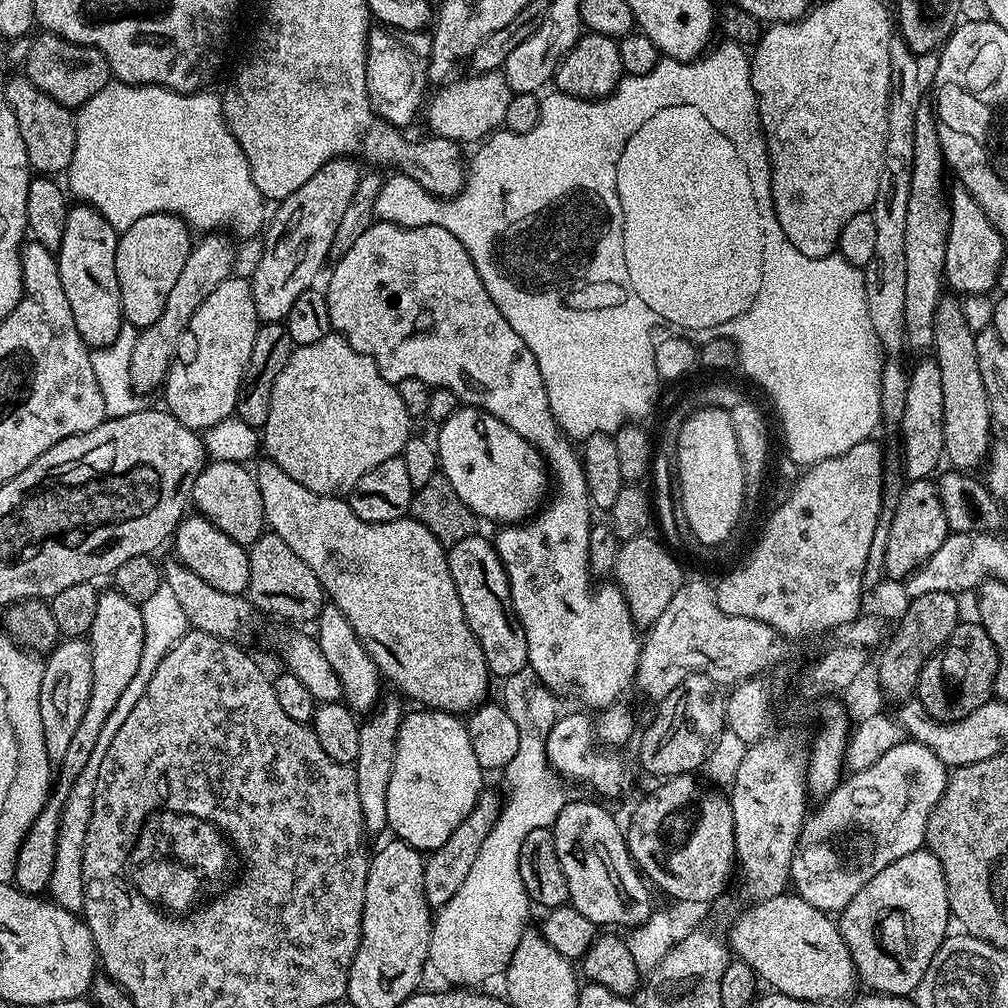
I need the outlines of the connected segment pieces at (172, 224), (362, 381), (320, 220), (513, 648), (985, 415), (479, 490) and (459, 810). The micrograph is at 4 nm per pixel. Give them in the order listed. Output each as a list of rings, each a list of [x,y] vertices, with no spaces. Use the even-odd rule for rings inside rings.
[[[155,212],[146,214],[146,218],[138,218],[134,226],[119,233],[114,266],[118,274],[120,311],[123,319],[127,323],[129,320],[136,330],[149,328],[154,322],[158,322],[158,314],[162,314],[162,306],[166,306],[166,298],[170,298],[170,290],[178,274],[182,274],[182,266],[186,266],[190,251],[188,232],[190,233],[189,225],[180,217]]]
[[[329,334],[326,338],[318,338],[318,342],[293,347],[287,366],[278,374],[278,378],[274,382],[274,390],[270,394],[270,414],[262,429],[262,448],[263,451],[268,451],[265,452],[267,459],[273,460],[278,466],[282,466],[282,470],[286,470],[286,474],[290,474],[290,478],[294,478],[294,482],[302,482],[302,486],[306,486],[306,490],[314,490],[323,496],[347,494],[358,482],[358,478],[362,478],[362,474],[374,470],[374,466],[378,466],[378,462],[386,462],[386,458],[394,458],[403,453],[406,442],[410,439],[411,432],[408,431],[411,430],[413,421],[398,394],[396,385],[386,382],[386,378],[382,378],[382,374],[373,364],[374,361],[371,356],[354,350],[346,343],[343,336]]]
[[[355,159],[331,160],[322,166],[322,170],[318,170],[318,174],[306,178],[306,182],[302,182],[294,194],[275,205],[276,213],[273,216],[271,213],[262,236],[264,253],[258,258],[258,266],[250,277],[256,315],[261,321],[287,321],[290,306],[294,306],[298,294],[317,283],[316,275],[329,259],[328,251],[334,232],[354,195],[361,175],[361,165]]]
[[[477,534],[462,538],[462,542],[447,549],[448,569],[454,578],[458,598],[470,630],[482,646],[482,654],[493,677],[505,678],[529,665],[526,634],[512,605],[512,591],[508,575],[491,539],[483,540]]]
[[[945,295],[934,310],[932,348],[938,370],[942,370],[943,455],[953,469],[972,470],[970,468],[979,464],[981,467],[990,451],[988,438],[994,421],[982,382],[982,370],[978,370],[976,332],[970,328],[961,301],[955,295]]]
[[[461,406],[439,425],[437,432],[440,433],[434,439],[434,444],[438,449],[438,464],[442,475],[448,479],[450,486],[454,486],[454,490],[458,490],[458,498],[462,498],[462,502],[466,502],[468,509],[475,512],[477,517],[501,520],[501,525],[512,526],[527,521],[541,507],[544,487],[548,480],[550,484],[546,461],[535,444],[523,440],[517,432],[510,430],[510,426],[506,426],[506,422],[483,412],[481,408]]]
[[[435,710],[416,711],[420,712],[412,712],[409,716],[407,713],[400,721],[390,786],[386,790],[386,814],[388,828],[395,839],[406,841],[421,854],[429,854],[440,848],[466,819],[485,787],[486,772],[478,766],[478,758],[474,758],[474,746],[470,746],[468,729],[459,715]]]

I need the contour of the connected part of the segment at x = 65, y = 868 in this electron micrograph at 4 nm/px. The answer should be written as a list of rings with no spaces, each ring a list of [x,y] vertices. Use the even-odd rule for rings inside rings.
[[[161,583],[158,590],[154,592],[141,605],[143,614],[143,650],[142,658],[139,659],[138,671],[126,686],[125,692],[118,698],[118,703],[110,712],[106,723],[102,726],[102,731],[98,734],[98,739],[94,744],[93,753],[90,754],[88,762],[82,772],[78,774],[71,791],[63,804],[62,818],[59,819],[58,838],[55,846],[54,869],[50,874],[47,886],[49,899],[59,905],[60,908],[68,912],[79,913],[84,907],[84,879],[82,878],[82,858],[85,852],[86,830],[89,828],[90,814],[93,812],[93,788],[97,782],[99,767],[102,766],[103,755],[106,754],[107,747],[110,746],[111,739],[118,734],[119,727],[126,722],[127,715],[138,704],[138,699],[146,692],[146,687],[154,676],[158,668],[158,663],[169,653],[180,641],[185,633],[189,631],[188,619],[179,605],[178,598],[172,593],[166,583]]]

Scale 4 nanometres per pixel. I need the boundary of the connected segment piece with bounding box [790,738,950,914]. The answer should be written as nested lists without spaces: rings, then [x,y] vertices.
[[[905,739],[904,743],[894,746],[894,750],[886,750],[874,766],[861,772],[852,772],[847,778],[825,797],[820,809],[809,815],[800,830],[800,841],[796,843],[796,853],[792,859],[791,887],[795,895],[803,900],[811,900],[817,908],[832,914],[842,910],[878,874],[878,870],[886,870],[890,862],[902,858],[911,852],[921,851],[925,847],[924,835],[932,807],[940,800],[948,784],[950,772],[926,746],[913,739]]]

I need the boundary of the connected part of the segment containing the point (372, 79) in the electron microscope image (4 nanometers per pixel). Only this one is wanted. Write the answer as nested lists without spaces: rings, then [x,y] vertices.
[[[382,26],[369,31],[367,92],[377,115],[396,127],[408,128],[413,125],[412,120],[425,103],[424,92],[428,87],[428,79],[421,57],[403,39],[398,40],[395,36],[395,33]]]

